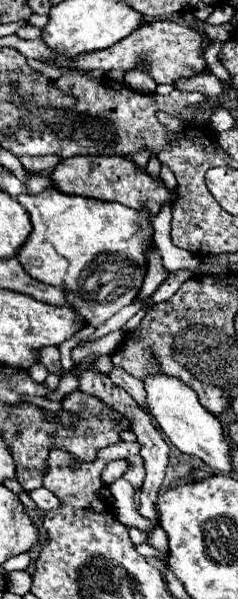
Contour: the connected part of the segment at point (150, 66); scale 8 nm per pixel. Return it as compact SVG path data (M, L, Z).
M165 21L165 23L149 23L149 25L141 25L137 31L133 31L129 37L125 37L121 43L113 45L111 49L103 49L97 53L85 53L81 57L77 57L75 61L67 63L67 61L57 61L53 65L57 67L73 67L73 69L101 69L101 71L123 71L127 73L129 69L143 65L145 71L149 73L149 77L153 77L155 83L175 83L181 77L191 77L199 71L205 69L205 61L203 61L203 49L209 45L211 41L207 37L203 37L199 31L183 25L183 23L175 23L175 21Z

